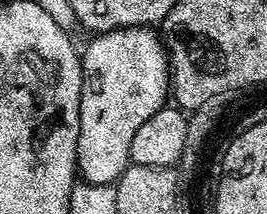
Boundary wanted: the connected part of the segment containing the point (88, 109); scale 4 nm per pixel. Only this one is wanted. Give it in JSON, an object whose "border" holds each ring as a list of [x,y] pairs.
{"border":[[[152,27],[143,28],[117,28],[114,32],[103,32],[92,37],[93,40],[80,53],[81,57],[81,101],[79,102],[79,142],[77,143],[77,171],[80,179],[87,184],[113,184],[124,174],[129,167],[129,151],[131,150],[131,138],[135,138],[135,133],[151,114],[155,114],[160,108],[166,107],[167,97],[171,92],[171,73],[169,70],[169,58],[165,51],[162,37],[158,35]]]}

